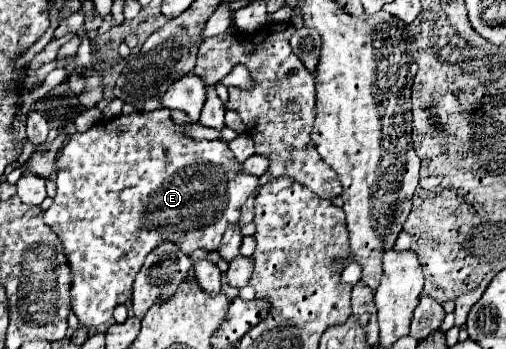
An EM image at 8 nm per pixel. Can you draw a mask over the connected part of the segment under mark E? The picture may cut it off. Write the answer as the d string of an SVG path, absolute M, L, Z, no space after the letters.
M160 108L160 110L152 110L152 112L134 112L134 114L128 114L128 116L120 114L120 116L96 122L90 130L86 130L82 134L74 132L68 138L66 146L62 148L62 152L56 160L56 186L58 186L58 194L56 194L52 206L44 212L44 222L58 234L58 238L64 244L66 260L68 260L70 270L72 270L72 290L70 290L72 310L78 316L80 324L90 328L90 326L100 326L100 324L106 324L108 320L112 320L112 310L118 304L126 304L130 300L134 276L142 268L142 264L144 264L146 256L152 252L152 248L158 248L164 242L174 242L184 254L192 254L198 248L202 248L206 252L218 250L226 228L238 224L240 208L248 200L248 196L254 192L254 188L258 186L258 178L244 172L242 164L234 158L234 154L232 154L232 150L228 148L226 142L220 142L220 140L194 140L194 138L186 136L184 130L170 120L170 110Z

